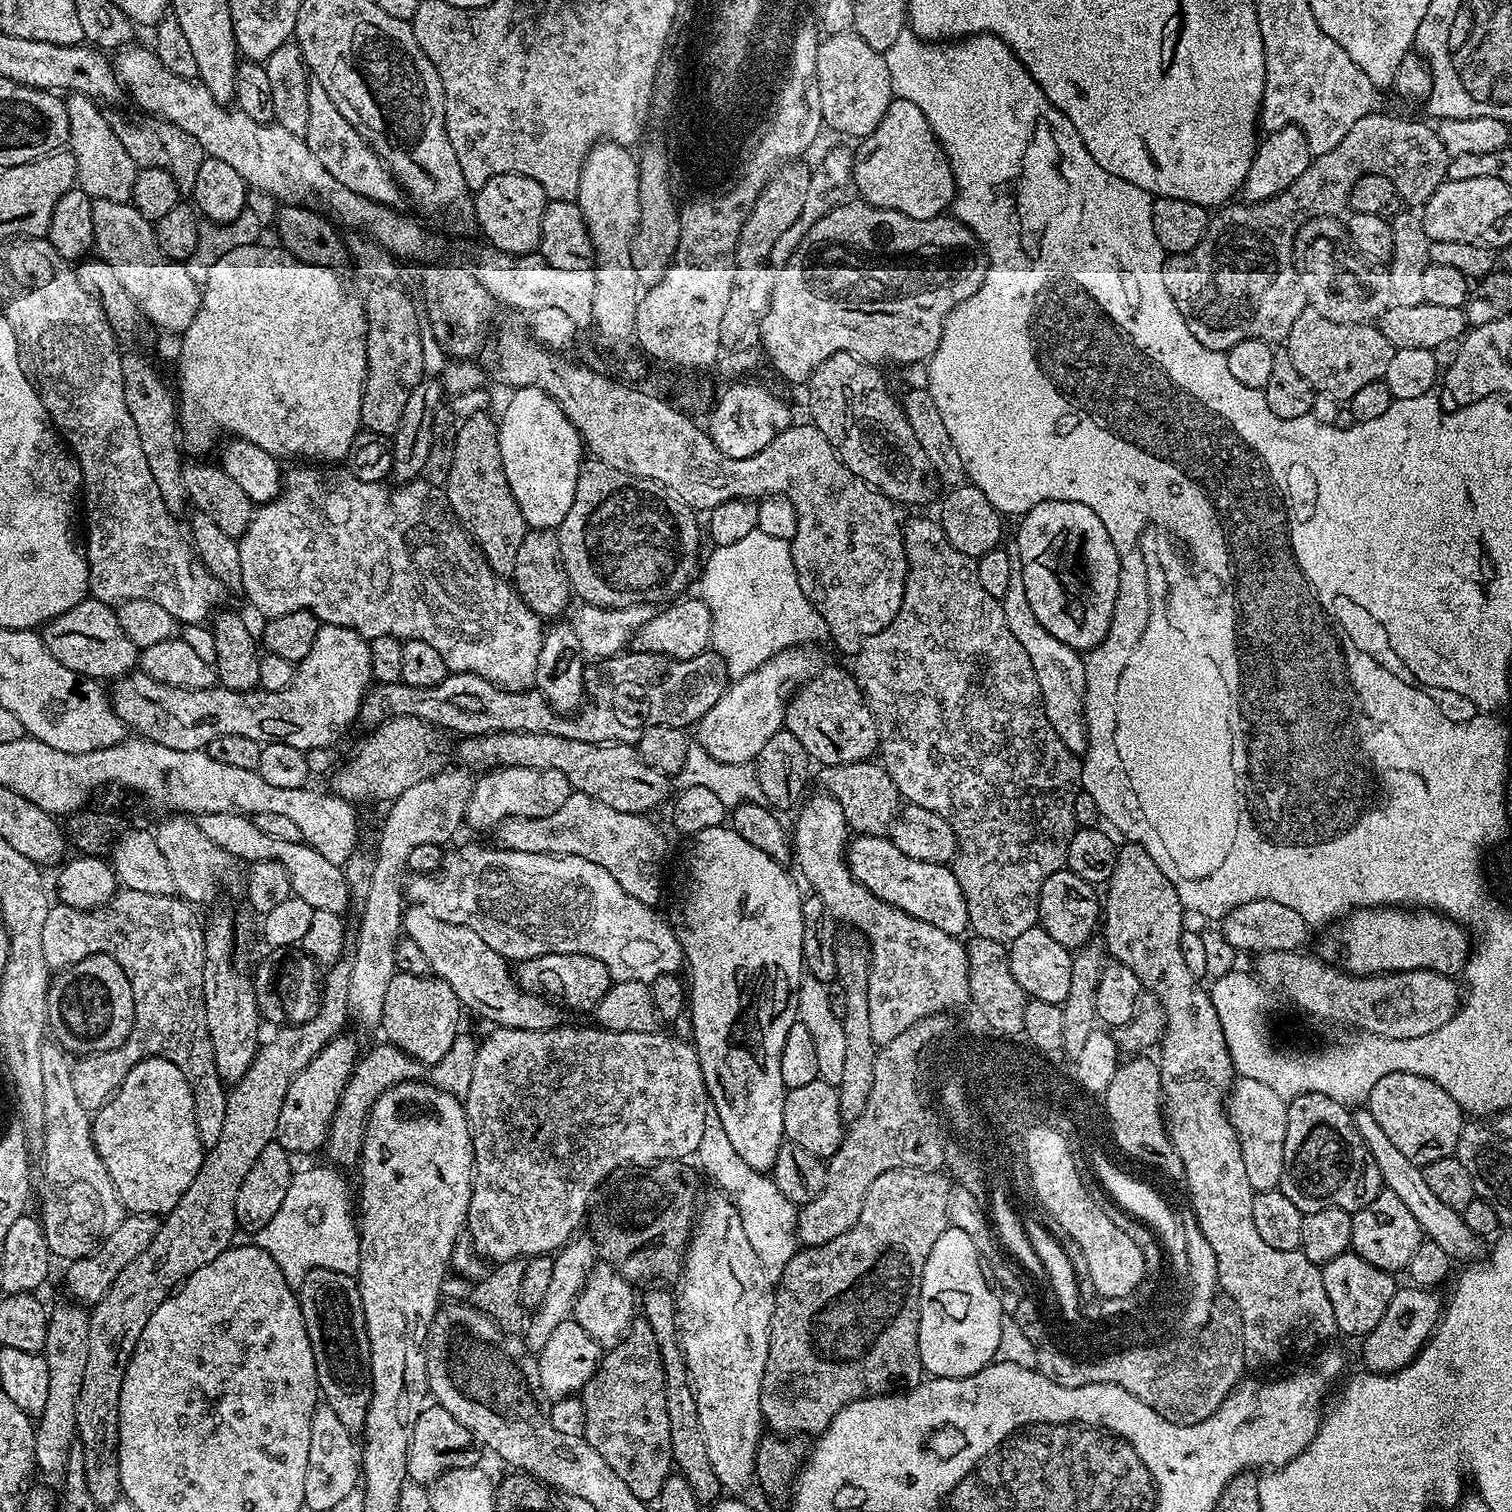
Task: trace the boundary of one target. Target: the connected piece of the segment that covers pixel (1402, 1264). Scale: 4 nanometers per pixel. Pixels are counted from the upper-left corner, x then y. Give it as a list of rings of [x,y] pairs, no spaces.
[[[1381,1190],[1366,1208],[1352,1213],[1352,1247],[1351,1251],[1357,1252],[1370,1266],[1378,1266],[1382,1270],[1396,1274],[1407,1269],[1410,1257],[1414,1250],[1418,1250],[1422,1233],[1414,1214],[1406,1210],[1402,1198],[1398,1194]]]

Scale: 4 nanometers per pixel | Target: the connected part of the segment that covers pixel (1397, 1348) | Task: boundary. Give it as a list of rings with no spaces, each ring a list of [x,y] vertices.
[[[1415,1286],[1401,1287],[1386,1306],[1386,1314],[1382,1314],[1382,1322],[1374,1326],[1368,1335],[1363,1337],[1364,1365],[1367,1371],[1377,1374],[1397,1372],[1412,1363],[1412,1359],[1424,1348],[1428,1337],[1436,1330],[1442,1315],[1442,1300],[1435,1291]]]

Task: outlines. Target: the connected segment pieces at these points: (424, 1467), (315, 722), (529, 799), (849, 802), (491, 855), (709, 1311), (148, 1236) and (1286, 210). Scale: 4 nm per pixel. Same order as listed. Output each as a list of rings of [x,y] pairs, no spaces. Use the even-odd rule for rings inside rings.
[[[435,1402],[429,1403],[418,1414],[418,1422],[414,1422],[414,1434],[410,1437],[410,1450],[406,1458],[408,1480],[411,1483],[431,1485],[442,1473],[455,1468],[475,1468],[481,1463],[476,1439],[450,1414],[443,1406]]]
[[[321,624],[314,638],[314,646],[310,646],[310,654],[295,665],[292,684],[285,689],[273,687],[270,692],[253,690],[235,692],[229,688],[213,686],[210,688],[176,688],[173,684],[158,682],[145,672],[133,670],[127,676],[121,676],[110,688],[112,709],[118,718],[137,737],[153,740],[162,746],[170,746],[170,750],[186,750],[198,752],[207,749],[214,738],[226,734],[242,734],[242,738],[250,738],[261,746],[265,744],[285,744],[294,746],[299,752],[309,752],[315,748],[330,748],[336,739],[353,723],[357,723],[364,695],[373,683],[370,666],[369,641],[359,636],[353,628]]]
[[[497,768],[488,770],[475,781],[469,799],[466,824],[472,828],[495,829],[497,824],[513,818],[542,818],[554,814],[573,792],[566,774],[549,768]]]
[[[872,760],[853,764],[830,764],[819,769],[823,791],[833,796],[846,814],[846,822],[853,833],[862,836],[882,836],[891,829],[892,821],[902,807],[902,797],[884,765]]]
[[[464,844],[461,848],[456,848],[453,852],[449,851],[444,857],[444,863],[440,865],[438,871],[430,876],[413,875],[412,881],[407,881],[406,896],[413,905],[422,906],[434,914],[434,918],[442,918],[442,922],[454,922],[458,926],[466,926],[490,946],[498,954],[502,954],[505,960],[509,962],[519,962],[538,958],[542,954],[586,954],[590,958],[598,958],[598,962],[605,964],[610,970],[613,981],[622,980],[642,980],[651,982],[662,974],[676,974],[681,970],[680,966],[685,963],[683,946],[679,944],[679,938],[676,936],[676,930],[665,917],[660,917],[655,907],[651,904],[644,904],[637,897],[632,897],[618,884],[614,874],[610,870],[602,870],[598,862],[590,862],[581,856],[557,856],[550,852],[523,852],[510,848],[501,848],[491,846],[492,848],[483,848],[480,844]]]
[[[728,1198],[716,1200],[713,1204],[703,1205],[698,1219],[694,1224],[694,1231],[688,1241],[688,1247],[684,1254],[684,1267],[682,1279],[679,1281],[680,1292],[676,1296],[676,1331],[680,1333],[680,1349],[684,1355],[684,1361],[688,1367],[688,1377],[692,1379],[692,1389],[696,1392],[698,1402],[698,1418],[702,1422],[702,1434],[706,1438],[706,1450],[710,1454],[710,1466],[714,1466],[714,1474],[718,1474],[718,1482],[721,1489],[732,1494],[740,1494],[744,1487],[753,1483],[756,1475],[756,1448],[760,1444],[762,1435],[762,1417],[760,1414],[760,1387],[762,1386],[762,1374],[766,1366],[766,1354],[770,1346],[770,1322],[776,1309],[776,1289],[768,1273],[764,1270],[764,1264],[755,1254],[746,1238],[746,1230],[743,1229],[739,1211]]]
[[[125,1215],[124,1220],[118,1222],[118,1226],[114,1226],[111,1234],[90,1255],[83,1256],[81,1260],[71,1261],[67,1265],[68,1273],[65,1274],[64,1280],[73,1295],[71,1297],[84,1306],[96,1305],[110,1290],[114,1278],[118,1278],[118,1274],[122,1274],[122,1270],[126,1270],[126,1266],[130,1266],[130,1262],[134,1262],[134,1258],[138,1258],[138,1254],[142,1254],[142,1250],[146,1250],[150,1242],[154,1242],[154,1234],[158,1234],[159,1229],[160,1220],[157,1217]]]
[[[1373,110],[1366,118],[1354,122],[1346,138],[1342,138],[1334,150],[1315,157],[1310,166],[1306,166],[1305,172],[1290,182],[1286,190],[1282,190],[1282,194],[1269,200],[1240,204],[1232,202],[1221,207],[1209,219],[1206,234],[1202,242],[1194,246],[1194,250],[1169,255],[1164,262],[1166,290],[1170,298],[1174,298],[1174,306],[1178,306],[1182,318],[1186,318],[1190,334],[1194,334],[1202,346],[1222,353],[1238,346],[1238,342],[1246,342],[1246,338],[1269,342],[1287,341],[1290,326],[1294,326],[1298,314],[1306,310],[1308,302],[1296,272],[1296,261],[1292,259],[1292,247],[1300,227],[1319,216],[1345,211],[1354,182],[1366,174],[1382,174],[1390,178],[1390,182],[1398,186],[1398,194],[1405,205],[1423,206],[1447,177],[1449,159],[1446,146],[1442,146],[1442,138],[1438,138],[1431,123],[1428,125],[1420,120],[1403,120],[1400,116],[1387,116],[1384,112]]]

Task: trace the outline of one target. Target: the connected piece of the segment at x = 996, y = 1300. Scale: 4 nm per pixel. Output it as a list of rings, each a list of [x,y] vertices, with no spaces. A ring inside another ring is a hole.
[[[948,1227],[934,1242],[922,1270],[918,1326],[921,1369],[932,1378],[966,1378],[993,1363],[1005,1319],[1000,1302],[1001,1297],[982,1276],[974,1242],[960,1228]]]

